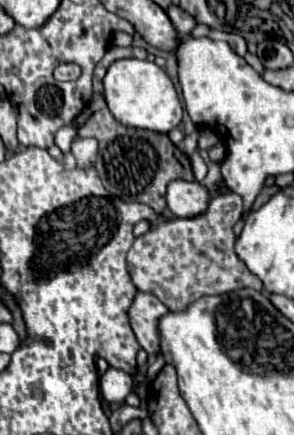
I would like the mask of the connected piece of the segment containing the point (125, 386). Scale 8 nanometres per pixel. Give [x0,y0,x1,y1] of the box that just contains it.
[99,368,145,404]

